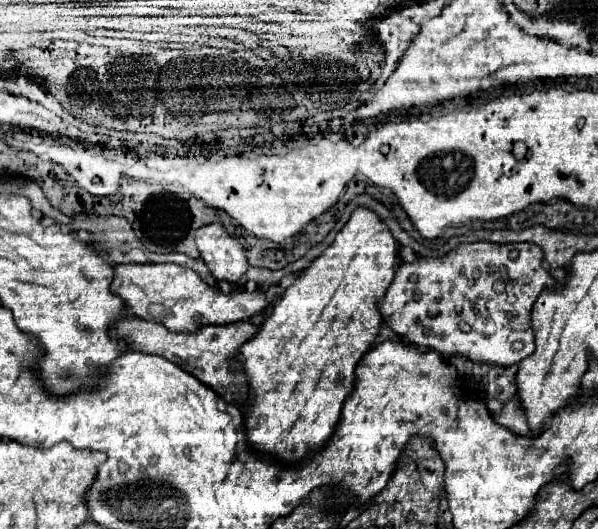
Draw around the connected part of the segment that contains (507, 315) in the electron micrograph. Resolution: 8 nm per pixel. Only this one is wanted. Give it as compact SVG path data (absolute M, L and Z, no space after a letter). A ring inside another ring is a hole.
M478 240L478 242L470 242L470 244L458 244L454 250L450 250L448 254L440 256L440 258L416 258L410 264L402 264L396 270L396 278L392 282L392 286L388 288L386 296L380 302L380 312L384 316L384 322L400 336L404 336L408 342L424 346L424 348L432 348L438 350L444 356L464 356L472 362L478 364L496 364L496 366L514 366L520 360L524 360L526 356L530 356L534 352L534 336L532 336L532 328L530 328L530 310L534 300L538 298L538 294L546 288L546 286L554 286L552 276L544 270L542 266L542 250L536 244L530 242L516 242L516 244L494 244L494 242L486 242L486 240ZM476 320L482 320L482 326L476 328ZM514 342L522 342L522 350L514 350Z

